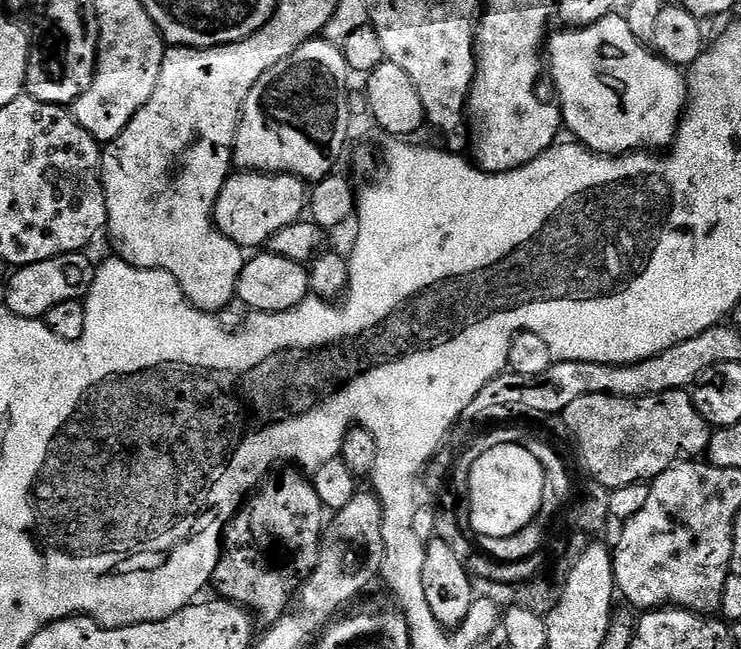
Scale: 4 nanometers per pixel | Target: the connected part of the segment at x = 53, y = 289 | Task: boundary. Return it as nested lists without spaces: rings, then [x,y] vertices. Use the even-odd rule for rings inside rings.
[[[71,252],[50,258],[46,262],[34,262],[17,267],[7,277],[8,289],[2,296],[3,303],[10,311],[22,318],[39,320],[46,315],[53,306],[71,300],[84,300],[92,288],[96,277],[97,265],[92,264],[88,254],[84,252]]]

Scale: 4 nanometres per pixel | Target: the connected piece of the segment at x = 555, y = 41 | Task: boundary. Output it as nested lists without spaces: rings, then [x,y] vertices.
[[[613,14],[585,28],[565,27],[563,31],[553,31],[546,40],[546,72],[552,75],[560,95],[558,107],[563,127],[567,131],[569,128],[579,143],[599,156],[667,149],[675,141],[676,131],[690,103],[685,73],[650,50],[649,45],[638,42],[623,15]]]

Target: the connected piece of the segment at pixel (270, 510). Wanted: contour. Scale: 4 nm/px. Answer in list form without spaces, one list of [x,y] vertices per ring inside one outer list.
[[[300,470],[280,471],[269,475],[261,483],[258,491],[251,497],[252,505],[250,500],[247,506],[241,507],[240,511],[233,515],[224,533],[220,561],[211,582],[211,587],[216,588],[217,597],[247,608],[264,626],[281,620],[285,612],[289,611],[302,583],[302,574],[311,572],[316,566],[316,560],[320,556],[320,537],[324,535],[326,527],[326,509],[318,498],[311,479]]]

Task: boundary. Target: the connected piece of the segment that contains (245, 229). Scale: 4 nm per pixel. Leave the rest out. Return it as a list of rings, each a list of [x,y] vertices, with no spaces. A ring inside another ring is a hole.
[[[240,170],[229,175],[222,186],[212,218],[221,234],[230,238],[233,244],[245,250],[260,250],[274,238],[274,234],[278,234],[278,230],[286,230],[286,226],[301,219],[309,204],[309,185],[297,176],[278,176]]]

